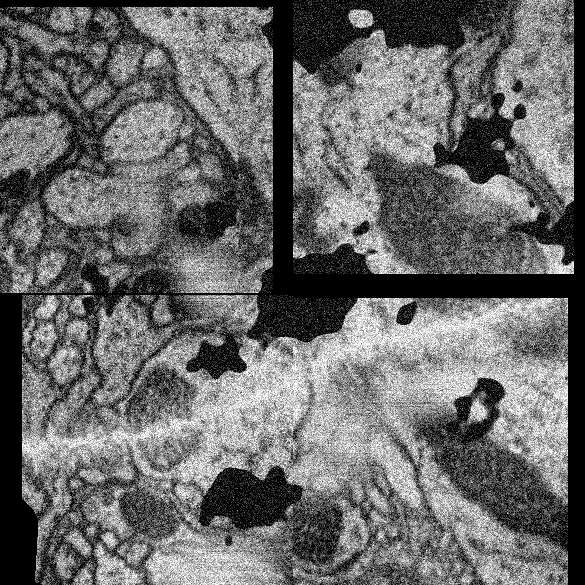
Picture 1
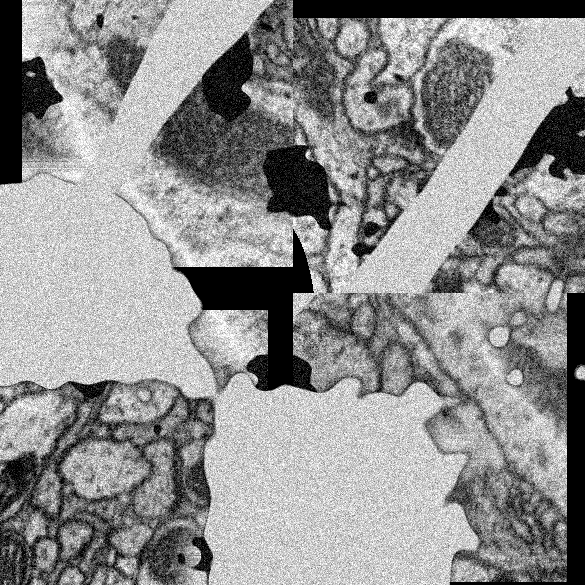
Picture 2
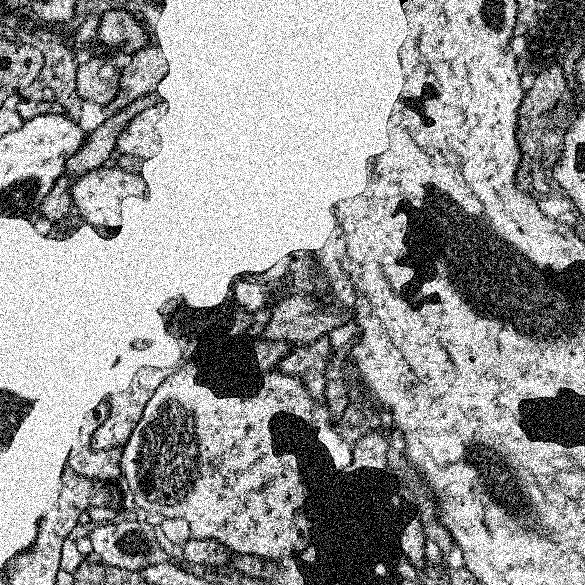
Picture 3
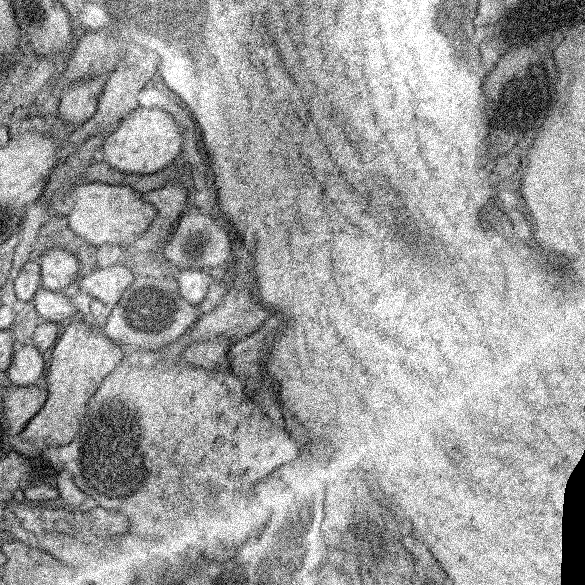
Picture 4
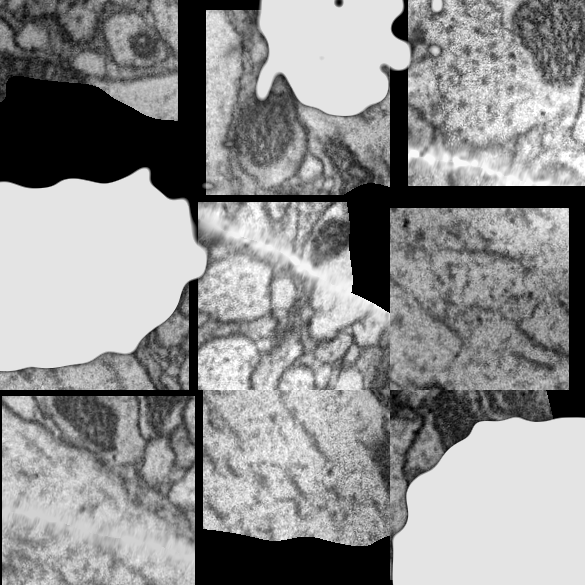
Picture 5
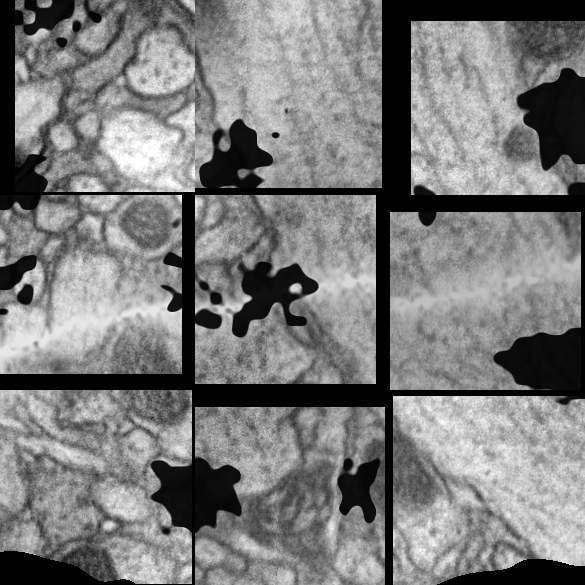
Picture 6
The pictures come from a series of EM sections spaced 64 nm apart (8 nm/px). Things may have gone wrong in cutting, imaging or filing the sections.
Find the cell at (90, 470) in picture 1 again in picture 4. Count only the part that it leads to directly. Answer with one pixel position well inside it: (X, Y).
(47, 490)

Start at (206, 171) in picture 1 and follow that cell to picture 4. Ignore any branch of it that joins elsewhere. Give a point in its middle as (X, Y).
(191, 153)

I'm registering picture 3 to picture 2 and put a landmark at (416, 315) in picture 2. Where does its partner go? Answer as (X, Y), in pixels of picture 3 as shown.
(400, 397)

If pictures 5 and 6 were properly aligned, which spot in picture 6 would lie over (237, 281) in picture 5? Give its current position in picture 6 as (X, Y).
(129, 147)

